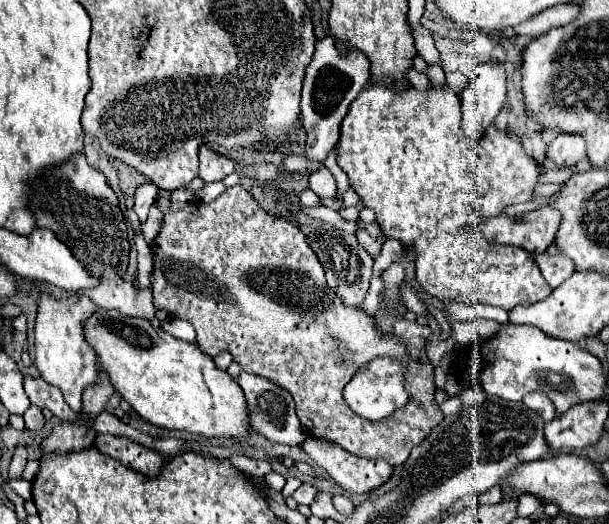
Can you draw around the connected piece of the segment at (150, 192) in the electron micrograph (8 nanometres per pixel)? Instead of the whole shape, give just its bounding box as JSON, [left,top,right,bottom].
[133,182,157,223]

